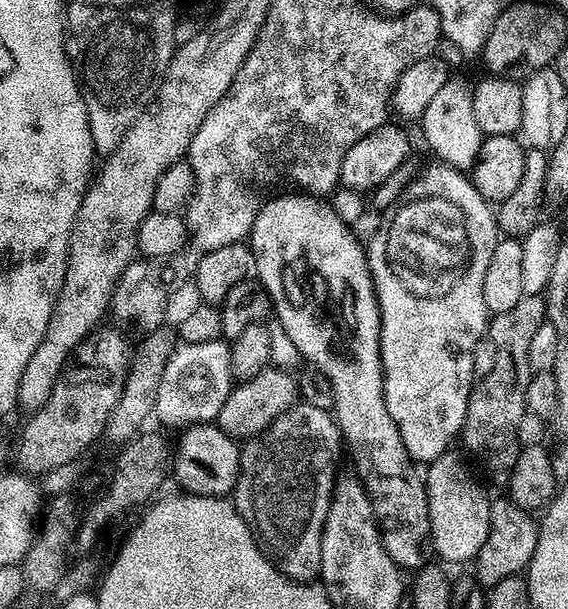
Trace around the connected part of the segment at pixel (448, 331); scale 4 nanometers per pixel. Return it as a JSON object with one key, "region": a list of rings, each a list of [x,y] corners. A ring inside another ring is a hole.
{"region":[[[448,165],[429,167],[418,174],[413,182],[401,192],[399,202],[392,208],[391,213],[382,218],[379,229],[373,239],[368,240],[367,254],[369,257],[369,272],[373,278],[373,288],[377,290],[377,307],[381,311],[381,369],[385,372],[385,400],[387,413],[395,421],[399,429],[399,437],[403,437],[403,445],[410,459],[414,461],[432,461],[448,452],[449,442],[460,436],[461,426],[465,420],[469,393],[475,386],[473,379],[473,354],[477,351],[477,342],[487,335],[490,313],[483,301],[483,276],[487,273],[487,265],[491,262],[491,253],[499,238],[499,230],[492,206],[482,197],[468,174],[457,171]]]}

